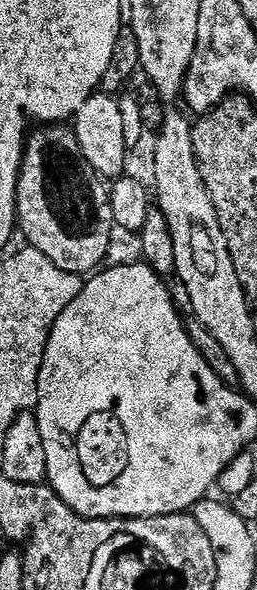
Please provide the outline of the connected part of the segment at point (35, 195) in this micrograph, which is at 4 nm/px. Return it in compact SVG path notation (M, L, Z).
M45 124L28 135L21 174L17 178L17 226L20 237L22 234L28 245L43 252L43 256L47 256L55 268L63 268L63 272L89 276L105 262L113 227L109 192L101 175L87 164L79 148L79 140L68 125Z

